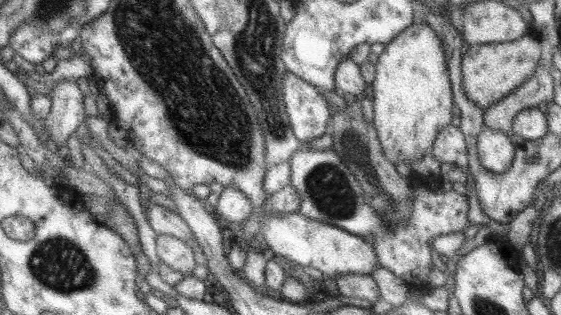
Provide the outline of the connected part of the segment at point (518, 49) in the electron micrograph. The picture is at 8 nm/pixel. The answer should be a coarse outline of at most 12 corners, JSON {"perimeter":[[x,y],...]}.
{"perimeter":[[539,39],[469,45],[462,92],[484,110],[539,66]]}

